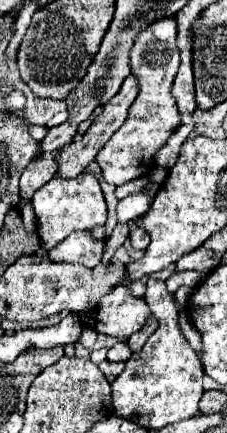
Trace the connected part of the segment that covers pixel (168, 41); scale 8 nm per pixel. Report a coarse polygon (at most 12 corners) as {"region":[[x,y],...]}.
{"region":[[175,16],[143,30],[129,52],[139,96],[99,150],[121,186],[155,170],[181,126],[171,84]]}

